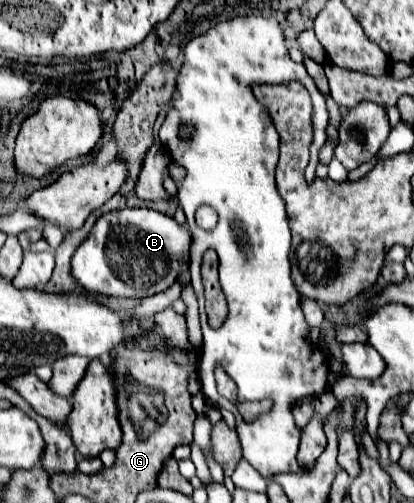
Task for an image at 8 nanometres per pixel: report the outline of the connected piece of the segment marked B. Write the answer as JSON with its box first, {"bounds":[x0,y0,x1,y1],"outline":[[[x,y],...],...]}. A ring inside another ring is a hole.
{"bounds":[70,209,190,299],"outline":[[[152,209],[110,211],[96,221],[96,227],[92,227],[90,235],[76,249],[70,277],[90,293],[144,299],[164,291],[176,281],[176,275],[188,267],[188,251],[190,231],[172,217]],[[106,251],[112,251],[112,267],[106,259]]]}

